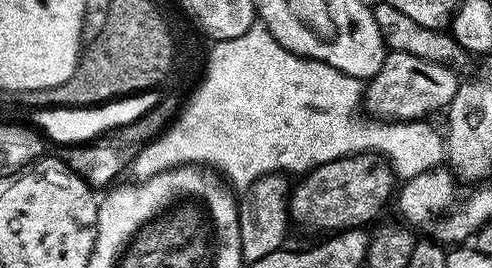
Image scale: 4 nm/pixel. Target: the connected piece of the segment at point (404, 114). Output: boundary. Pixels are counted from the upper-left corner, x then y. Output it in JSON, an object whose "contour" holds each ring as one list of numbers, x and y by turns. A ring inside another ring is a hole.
{"contour":[[386,51,383,66,363,88,363,100,369,104,372,115,386,122,417,122,429,118,432,112,448,109,455,98,459,76,452,68,439,62,427,62,427,58,415,58,415,54]]}

